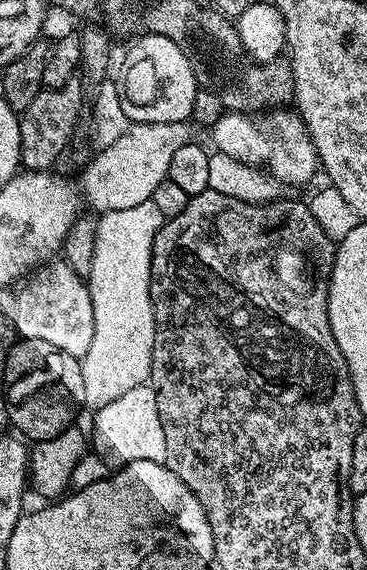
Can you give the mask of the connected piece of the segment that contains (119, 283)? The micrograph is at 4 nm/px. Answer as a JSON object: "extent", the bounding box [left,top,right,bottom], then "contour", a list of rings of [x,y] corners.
{"extent":[80,199,164,410],"contour":[[[153,199],[140,202],[128,210],[112,210],[101,213],[95,226],[95,252],[92,254],[88,287],[94,311],[92,346],[88,354],[80,357],[84,374],[84,404],[87,409],[97,410],[120,398],[122,394],[147,383],[152,366],[154,345],[154,300],[150,296],[150,271],[152,270],[152,246],[161,230],[164,218],[156,210]]]}

